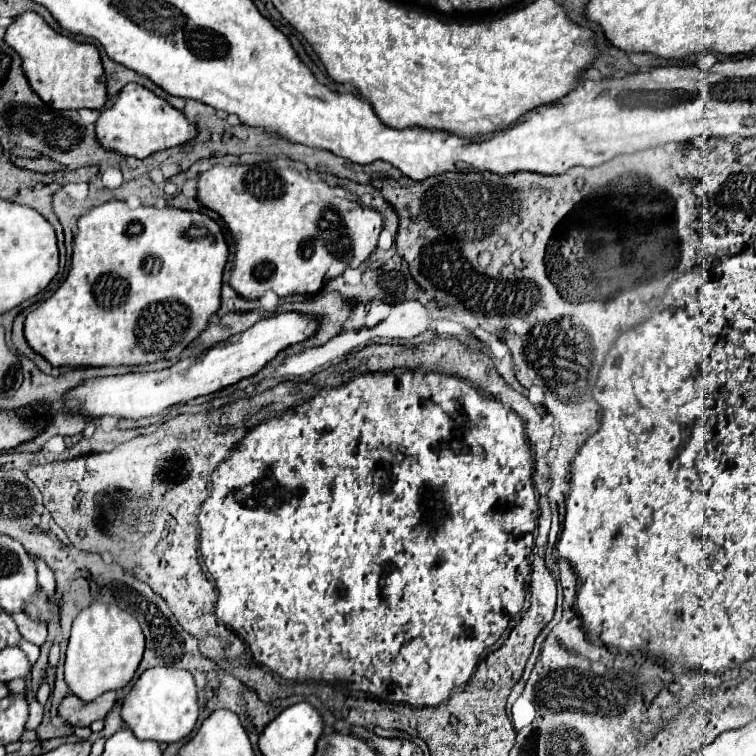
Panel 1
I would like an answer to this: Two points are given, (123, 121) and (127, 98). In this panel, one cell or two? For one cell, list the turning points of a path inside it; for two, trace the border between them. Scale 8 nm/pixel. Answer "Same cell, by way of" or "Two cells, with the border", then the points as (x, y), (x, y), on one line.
Same cell, by way of (127, 120)

